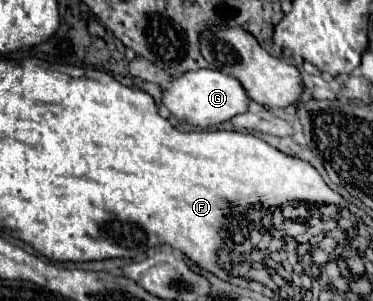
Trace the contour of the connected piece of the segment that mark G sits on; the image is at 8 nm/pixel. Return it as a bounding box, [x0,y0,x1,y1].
[162,69,248,127]

